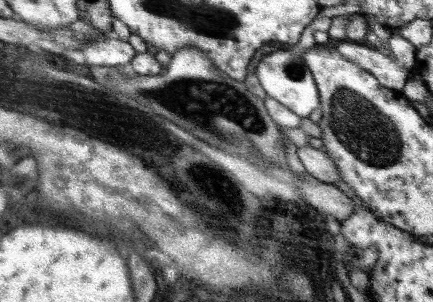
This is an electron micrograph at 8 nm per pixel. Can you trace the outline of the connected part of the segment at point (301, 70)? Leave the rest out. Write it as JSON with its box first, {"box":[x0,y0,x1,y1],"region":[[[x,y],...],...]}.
{"box":[255,49,320,118],"region":[[[277,49],[259,59],[255,73],[266,94],[298,116],[309,118],[309,114],[319,108],[320,92],[317,90],[318,86],[315,86],[316,80],[313,80],[305,58],[285,49]]]}

